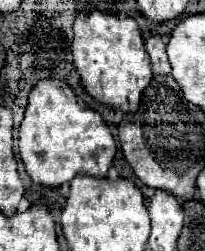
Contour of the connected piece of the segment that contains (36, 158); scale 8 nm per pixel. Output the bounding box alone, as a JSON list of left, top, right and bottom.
[18,79,116,187]

